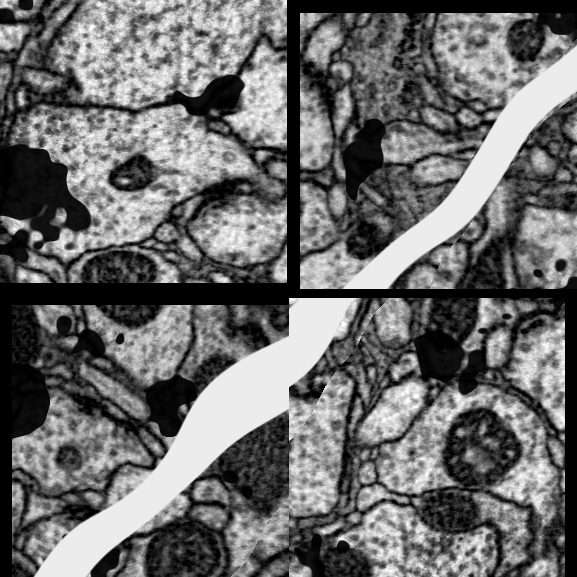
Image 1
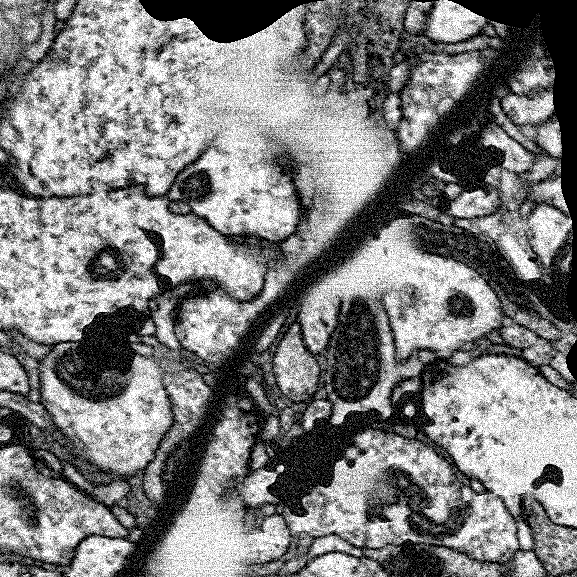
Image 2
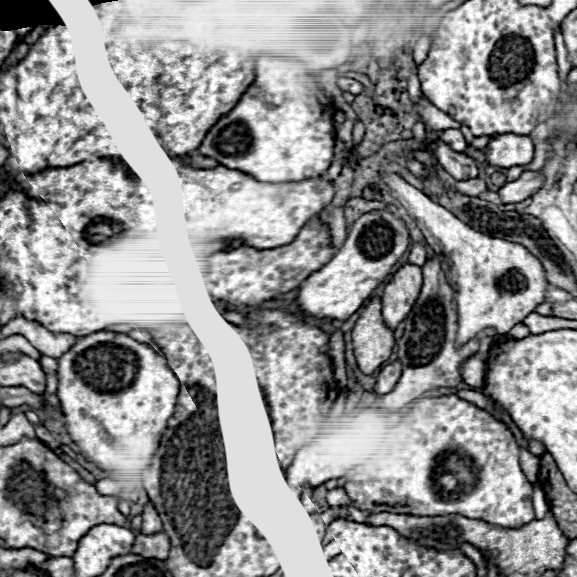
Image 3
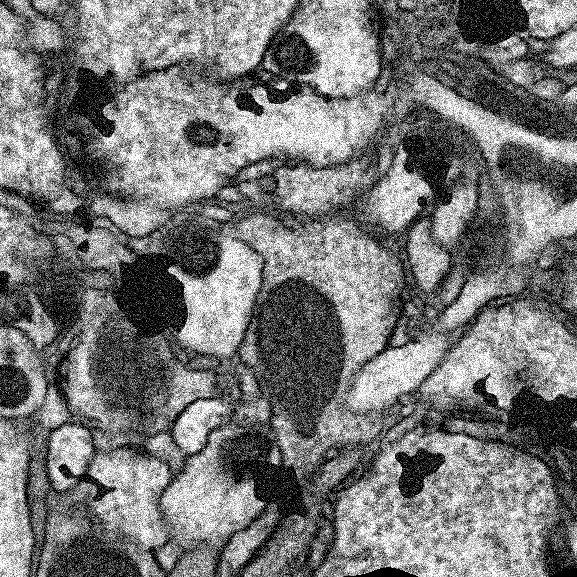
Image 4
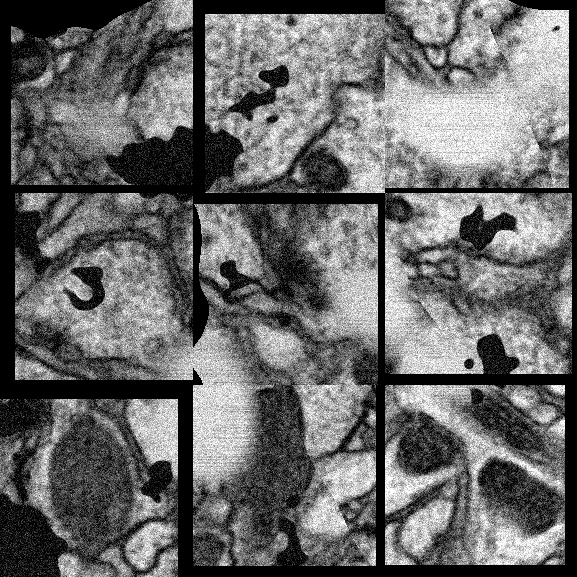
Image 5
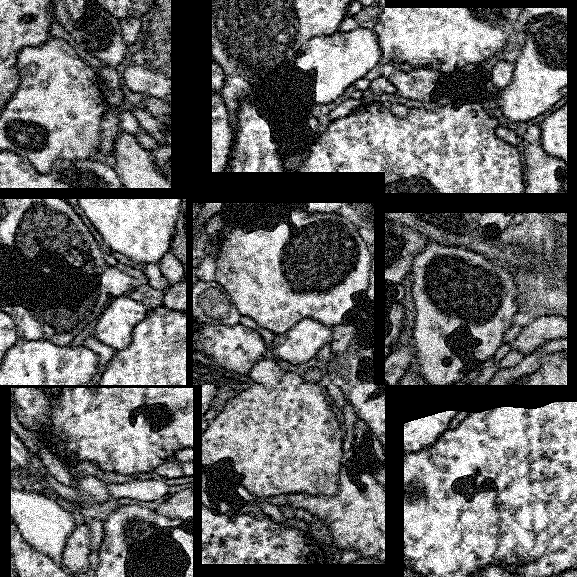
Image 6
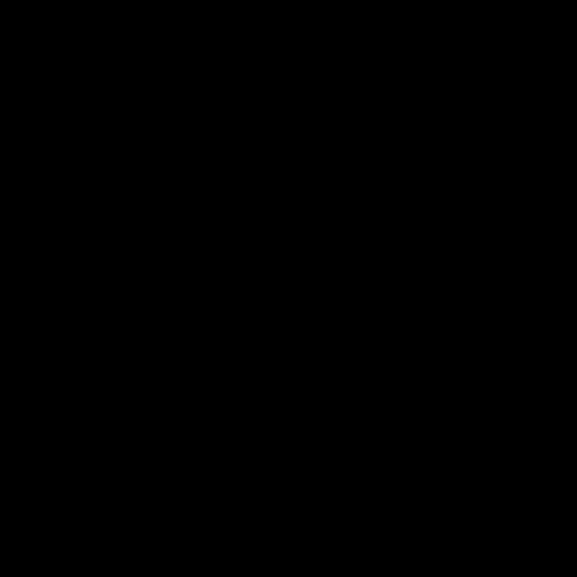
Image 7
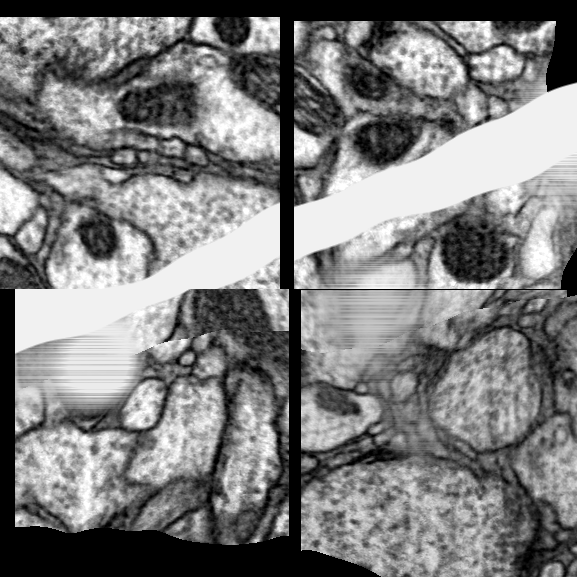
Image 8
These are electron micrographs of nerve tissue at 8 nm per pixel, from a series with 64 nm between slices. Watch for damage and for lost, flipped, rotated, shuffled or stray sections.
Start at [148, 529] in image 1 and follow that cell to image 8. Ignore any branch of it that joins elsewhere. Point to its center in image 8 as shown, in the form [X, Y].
[142, 410]

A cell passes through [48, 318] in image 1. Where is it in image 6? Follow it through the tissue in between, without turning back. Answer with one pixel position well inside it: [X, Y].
[76, 554]

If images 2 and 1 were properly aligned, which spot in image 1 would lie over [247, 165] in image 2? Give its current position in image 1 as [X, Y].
[279, 79]

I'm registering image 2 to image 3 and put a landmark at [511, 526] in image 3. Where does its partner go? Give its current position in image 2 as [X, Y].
[494, 557]

